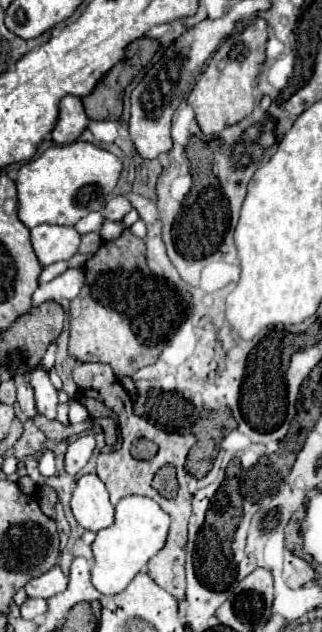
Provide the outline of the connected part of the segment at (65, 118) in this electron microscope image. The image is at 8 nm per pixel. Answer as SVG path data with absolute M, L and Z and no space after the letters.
M66 95L60 101L60 113L58 113L56 127L52 129L52 139L60 145L72 143L80 137L80 133L88 127L88 123L90 123L90 119L84 113L80 97Z

